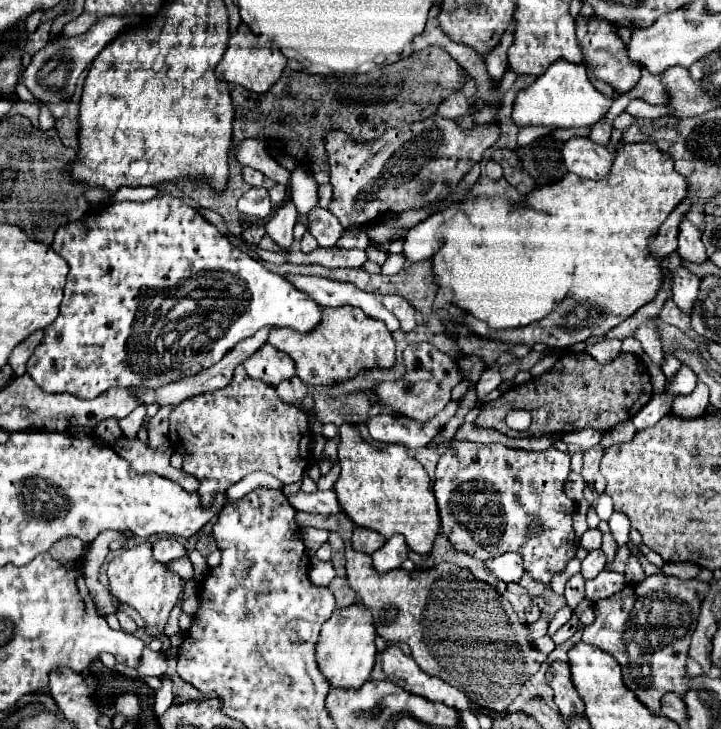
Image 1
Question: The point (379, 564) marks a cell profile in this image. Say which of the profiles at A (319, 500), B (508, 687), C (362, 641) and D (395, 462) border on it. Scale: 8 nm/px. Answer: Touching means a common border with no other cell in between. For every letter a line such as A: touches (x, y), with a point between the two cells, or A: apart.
A: apart
B: touches (378, 571)
C: apart
D: touches (403, 537)

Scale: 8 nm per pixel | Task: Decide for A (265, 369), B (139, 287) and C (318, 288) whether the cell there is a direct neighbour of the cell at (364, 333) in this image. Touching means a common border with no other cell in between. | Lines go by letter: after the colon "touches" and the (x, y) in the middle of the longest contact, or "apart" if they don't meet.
A: touches (286, 354)
B: touches (298, 330)
C: touches (362, 312)

